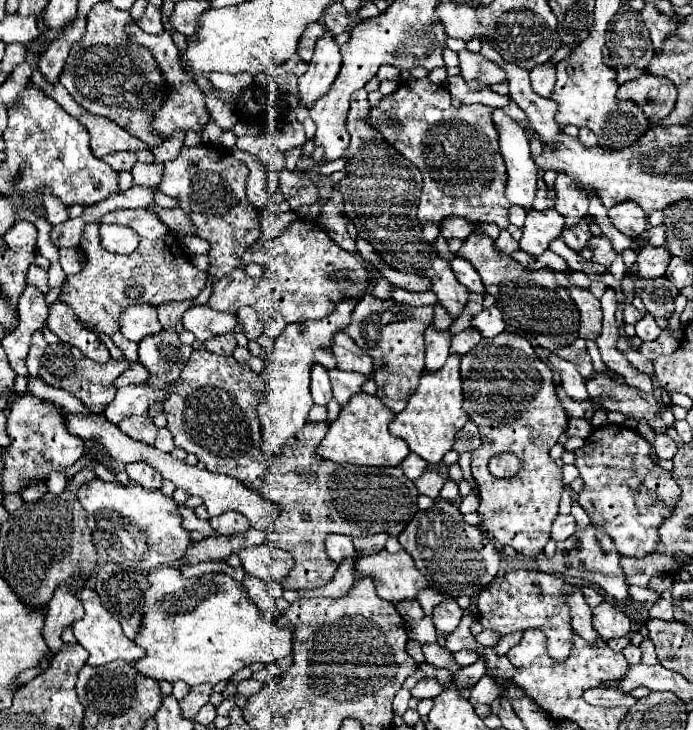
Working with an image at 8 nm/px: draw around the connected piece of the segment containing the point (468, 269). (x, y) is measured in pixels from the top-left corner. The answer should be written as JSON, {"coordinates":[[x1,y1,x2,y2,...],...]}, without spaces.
{"coordinates":[[455,257,455,259,451,261,451,269,453,269,457,281,459,281,461,285,465,285,469,291,485,293,483,281,481,281,479,273,473,269,473,265,469,265,469,261,465,261,465,259,461,259,461,257]]}

